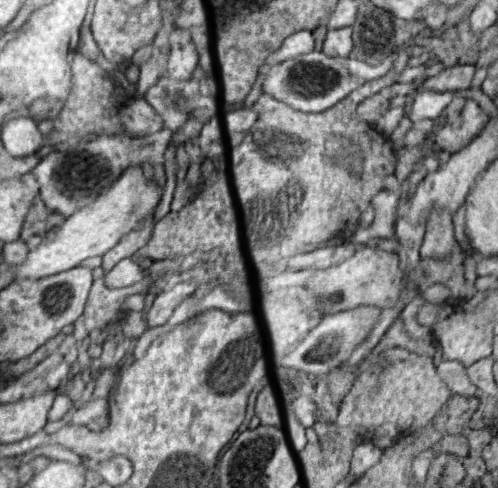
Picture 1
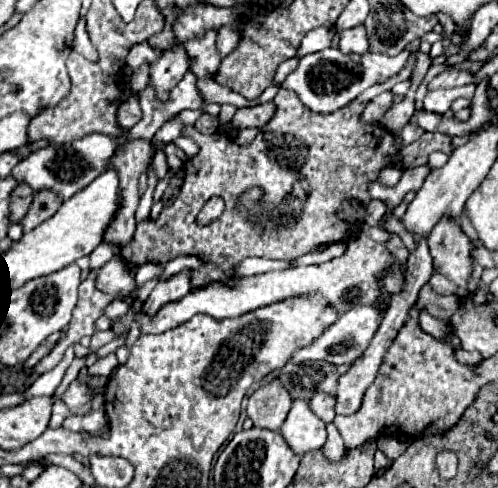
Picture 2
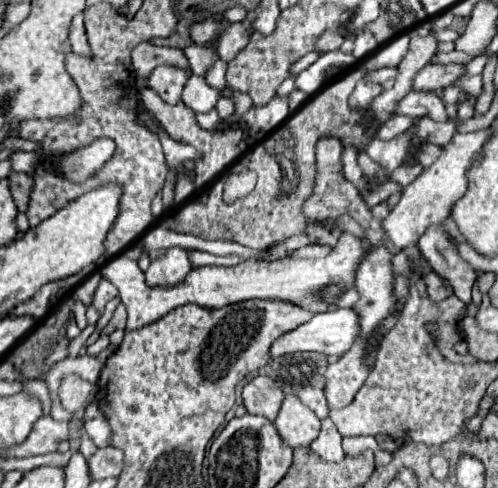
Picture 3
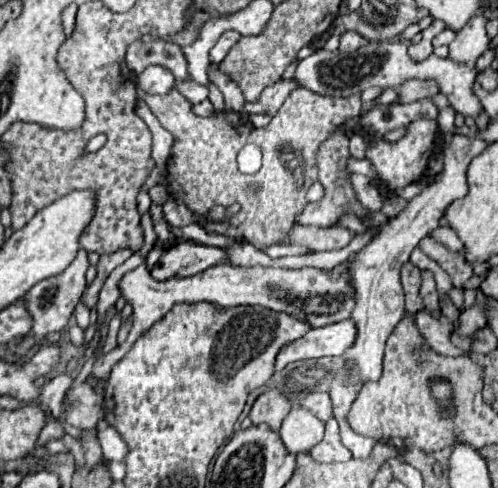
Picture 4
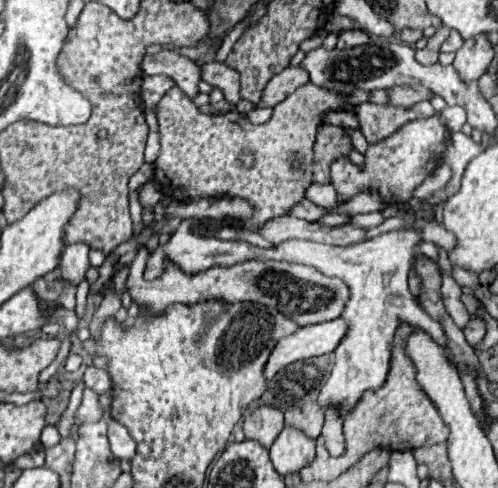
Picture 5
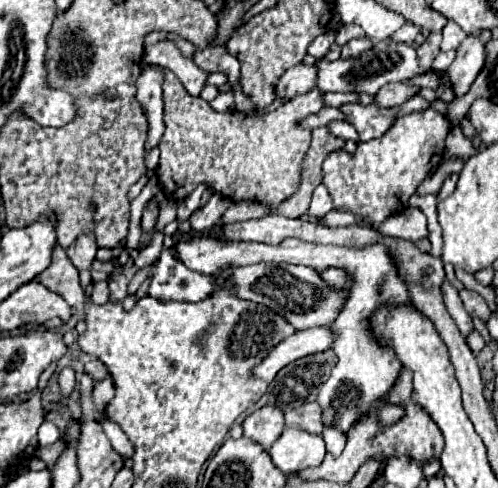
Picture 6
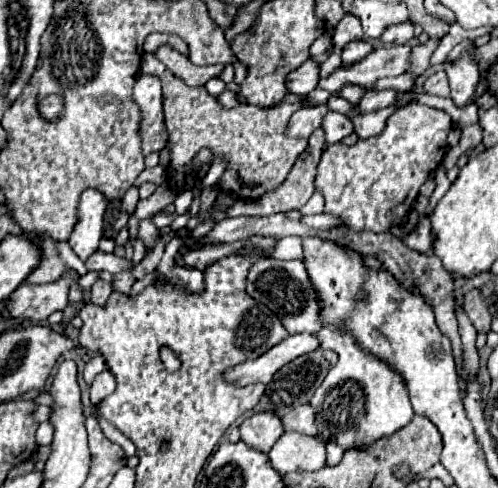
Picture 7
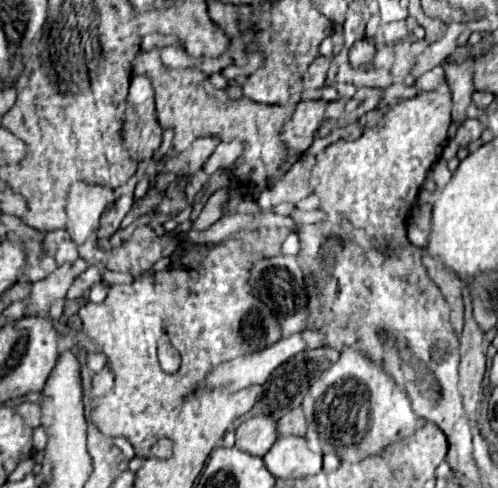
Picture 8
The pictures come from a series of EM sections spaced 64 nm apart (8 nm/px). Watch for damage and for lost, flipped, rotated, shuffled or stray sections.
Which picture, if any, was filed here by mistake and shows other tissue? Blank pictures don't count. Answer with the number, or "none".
none

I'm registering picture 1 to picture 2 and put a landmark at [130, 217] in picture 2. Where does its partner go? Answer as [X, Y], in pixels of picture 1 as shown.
[148, 217]

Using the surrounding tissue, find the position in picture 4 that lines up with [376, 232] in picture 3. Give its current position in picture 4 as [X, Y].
[383, 235]

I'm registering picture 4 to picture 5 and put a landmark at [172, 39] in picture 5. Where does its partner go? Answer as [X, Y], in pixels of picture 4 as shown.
[165, 27]

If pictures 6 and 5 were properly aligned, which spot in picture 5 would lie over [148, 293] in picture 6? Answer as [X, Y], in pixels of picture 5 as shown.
[145, 291]

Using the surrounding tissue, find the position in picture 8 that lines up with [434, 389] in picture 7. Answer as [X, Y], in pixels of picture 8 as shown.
[439, 390]

